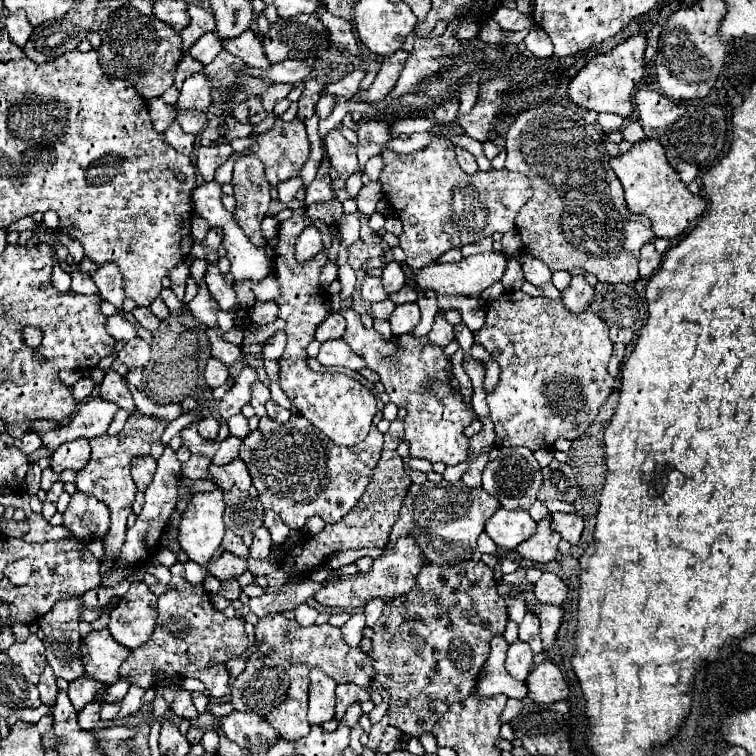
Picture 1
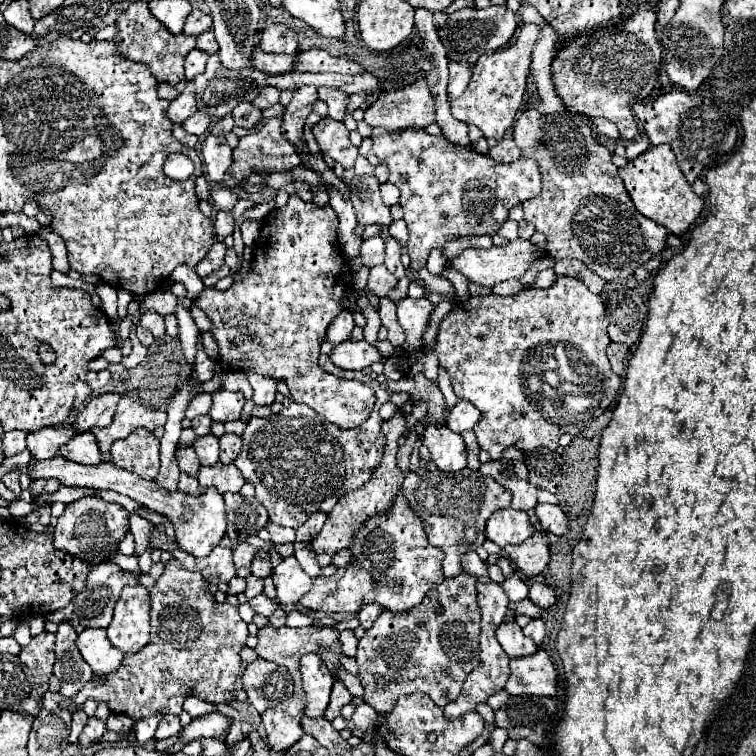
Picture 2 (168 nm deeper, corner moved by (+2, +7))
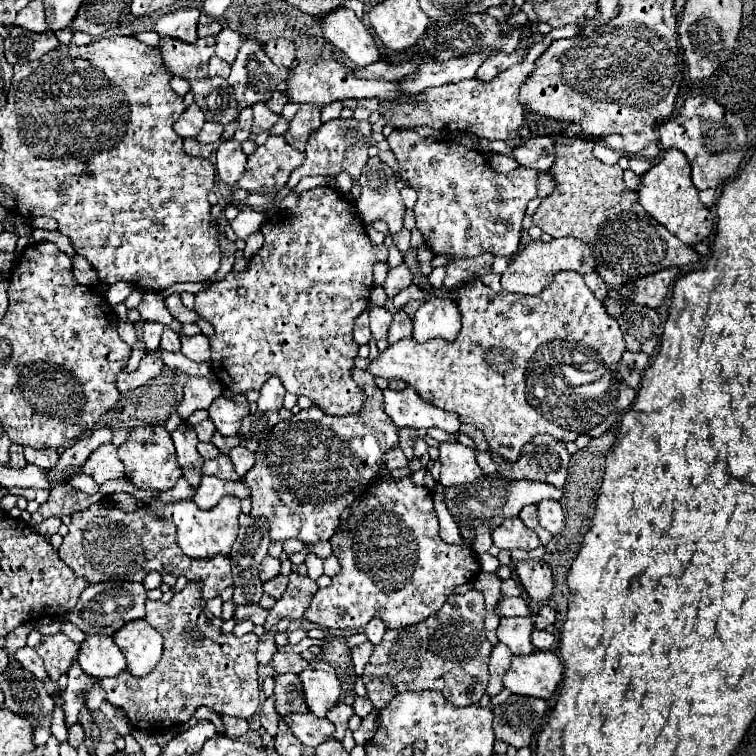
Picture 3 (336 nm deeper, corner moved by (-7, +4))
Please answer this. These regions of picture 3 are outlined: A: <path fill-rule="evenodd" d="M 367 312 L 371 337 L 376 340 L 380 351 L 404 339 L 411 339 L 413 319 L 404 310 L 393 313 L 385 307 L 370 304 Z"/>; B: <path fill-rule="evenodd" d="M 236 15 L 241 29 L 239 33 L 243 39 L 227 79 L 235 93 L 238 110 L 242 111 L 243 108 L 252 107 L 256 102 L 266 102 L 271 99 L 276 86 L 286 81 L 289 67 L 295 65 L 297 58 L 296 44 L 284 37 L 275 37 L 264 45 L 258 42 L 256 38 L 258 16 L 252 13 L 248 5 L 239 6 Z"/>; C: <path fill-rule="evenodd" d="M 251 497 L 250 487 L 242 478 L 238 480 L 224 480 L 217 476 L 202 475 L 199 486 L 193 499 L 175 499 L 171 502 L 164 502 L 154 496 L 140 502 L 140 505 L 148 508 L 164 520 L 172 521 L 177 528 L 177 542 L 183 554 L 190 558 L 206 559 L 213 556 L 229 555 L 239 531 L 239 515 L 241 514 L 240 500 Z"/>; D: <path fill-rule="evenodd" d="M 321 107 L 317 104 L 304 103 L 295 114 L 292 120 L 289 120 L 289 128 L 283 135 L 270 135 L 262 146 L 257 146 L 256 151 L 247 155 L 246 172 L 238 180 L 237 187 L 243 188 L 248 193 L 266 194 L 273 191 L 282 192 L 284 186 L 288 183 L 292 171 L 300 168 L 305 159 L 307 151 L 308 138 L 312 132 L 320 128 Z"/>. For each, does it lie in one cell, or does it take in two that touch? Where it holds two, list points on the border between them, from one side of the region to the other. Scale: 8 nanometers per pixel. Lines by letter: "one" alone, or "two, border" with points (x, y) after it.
A: two, border (393, 313), (386, 332), (386, 343), (388, 346)
B: two, border (263, 45), (263, 52), (271, 61), (288, 67)
C: two, border (193, 498), (193, 501), (202, 509), (209, 509), (226, 494), (234, 495), (240, 499)
D: two, border (283, 135), (288, 143), (304, 153)

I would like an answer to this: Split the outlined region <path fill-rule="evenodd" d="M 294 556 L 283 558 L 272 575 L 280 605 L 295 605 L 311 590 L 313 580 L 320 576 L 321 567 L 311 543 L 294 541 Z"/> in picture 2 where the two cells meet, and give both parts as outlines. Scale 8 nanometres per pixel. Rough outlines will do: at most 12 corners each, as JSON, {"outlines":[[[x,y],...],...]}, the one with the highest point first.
{"outlines":[[[295,540],[295,559],[311,578],[320,576],[321,567],[311,543]],[[295,556],[272,575],[280,605],[295,605],[311,590]]]}

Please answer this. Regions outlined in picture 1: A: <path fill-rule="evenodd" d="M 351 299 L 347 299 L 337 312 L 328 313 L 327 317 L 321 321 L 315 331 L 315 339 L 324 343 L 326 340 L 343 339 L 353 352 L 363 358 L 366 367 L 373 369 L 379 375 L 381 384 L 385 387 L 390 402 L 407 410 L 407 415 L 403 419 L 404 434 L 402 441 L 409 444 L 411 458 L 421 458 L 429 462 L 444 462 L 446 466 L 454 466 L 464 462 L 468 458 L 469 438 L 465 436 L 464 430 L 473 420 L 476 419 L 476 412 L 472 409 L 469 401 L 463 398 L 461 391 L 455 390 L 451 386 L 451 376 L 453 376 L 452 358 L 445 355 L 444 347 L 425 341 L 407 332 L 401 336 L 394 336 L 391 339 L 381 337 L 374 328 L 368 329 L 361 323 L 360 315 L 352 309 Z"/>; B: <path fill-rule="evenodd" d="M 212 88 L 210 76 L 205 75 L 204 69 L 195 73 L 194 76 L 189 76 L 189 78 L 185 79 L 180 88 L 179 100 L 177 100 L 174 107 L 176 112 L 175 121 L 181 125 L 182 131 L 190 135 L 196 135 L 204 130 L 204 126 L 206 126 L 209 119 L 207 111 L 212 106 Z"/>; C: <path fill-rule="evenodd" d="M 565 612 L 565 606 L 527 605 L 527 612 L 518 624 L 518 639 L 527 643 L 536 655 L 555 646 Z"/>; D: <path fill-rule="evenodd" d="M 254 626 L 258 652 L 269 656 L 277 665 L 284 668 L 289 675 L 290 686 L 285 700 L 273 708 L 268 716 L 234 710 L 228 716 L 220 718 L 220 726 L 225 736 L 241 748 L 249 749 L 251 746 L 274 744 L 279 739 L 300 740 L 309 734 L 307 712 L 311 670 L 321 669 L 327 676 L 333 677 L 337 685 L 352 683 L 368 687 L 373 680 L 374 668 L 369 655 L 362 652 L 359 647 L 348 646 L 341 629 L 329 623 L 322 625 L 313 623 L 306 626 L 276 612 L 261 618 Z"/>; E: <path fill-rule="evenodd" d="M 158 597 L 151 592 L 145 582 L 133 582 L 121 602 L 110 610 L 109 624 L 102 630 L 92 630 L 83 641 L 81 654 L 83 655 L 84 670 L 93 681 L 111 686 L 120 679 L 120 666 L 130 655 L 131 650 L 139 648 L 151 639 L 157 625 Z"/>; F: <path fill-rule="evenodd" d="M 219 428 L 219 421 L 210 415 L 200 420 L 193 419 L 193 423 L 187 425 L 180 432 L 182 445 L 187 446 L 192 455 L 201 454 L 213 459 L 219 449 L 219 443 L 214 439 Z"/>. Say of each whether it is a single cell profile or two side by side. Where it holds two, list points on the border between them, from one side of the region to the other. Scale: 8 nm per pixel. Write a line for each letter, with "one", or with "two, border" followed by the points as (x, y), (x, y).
A: two, border (337, 311), (345, 320), (342, 338)
B: two, border (175, 106), (185, 107), (190, 110), (202, 110), (206, 113)
C: two, border (527, 609), (537, 616), (539, 636), (541, 645), (544, 648)
D: two, border (264, 717), (273, 728), (280, 738)
E: two, border (108, 628), (110, 635), (118, 643), (131, 649)
F: two, border (199, 420), (197, 422), (197, 432), (205, 438), (214, 439)

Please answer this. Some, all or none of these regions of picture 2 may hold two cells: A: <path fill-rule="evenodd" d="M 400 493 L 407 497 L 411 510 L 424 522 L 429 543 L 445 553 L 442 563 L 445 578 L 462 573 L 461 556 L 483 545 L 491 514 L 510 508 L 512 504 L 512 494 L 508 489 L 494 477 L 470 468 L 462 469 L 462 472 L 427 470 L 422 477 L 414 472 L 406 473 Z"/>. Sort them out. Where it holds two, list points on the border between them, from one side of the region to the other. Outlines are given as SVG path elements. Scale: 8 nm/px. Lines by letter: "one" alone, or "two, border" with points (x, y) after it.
A: one

